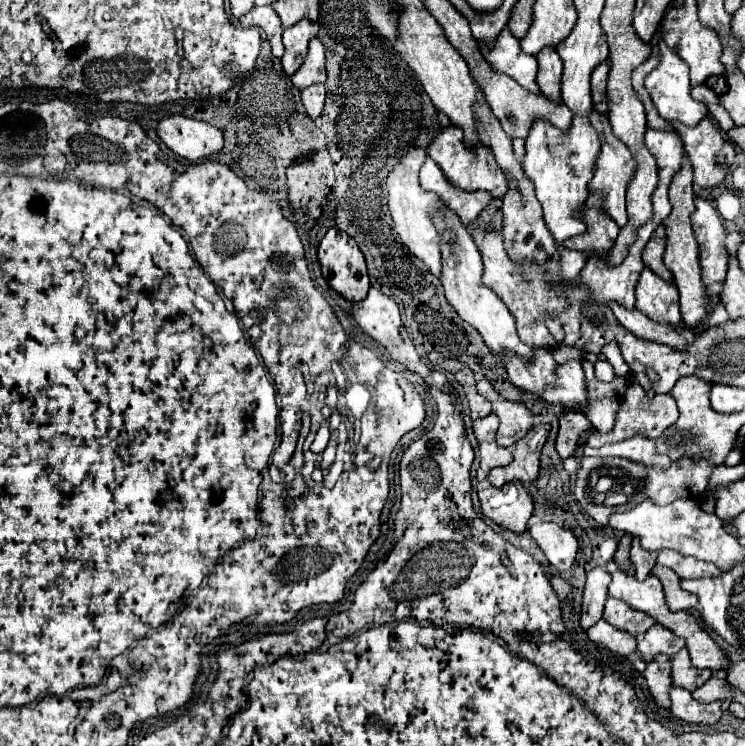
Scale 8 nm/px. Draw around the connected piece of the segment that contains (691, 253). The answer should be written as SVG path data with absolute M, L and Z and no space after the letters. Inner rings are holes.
M684 159L684 169L680 169L680 173L676 173L674 181L672 181L672 189L670 189L670 203L672 203L672 213L668 215L668 219L664 219L664 227L666 227L666 253L664 253L664 263L670 269L672 277L674 277L674 285L680 293L680 311L682 311L682 321L686 327L694 329L698 327L706 315L708 315L708 293L706 293L706 285L700 279L700 253L698 253L698 243L692 231L692 223L690 223L690 215L694 213L694 189L692 189L692 167L688 165L688 159Z

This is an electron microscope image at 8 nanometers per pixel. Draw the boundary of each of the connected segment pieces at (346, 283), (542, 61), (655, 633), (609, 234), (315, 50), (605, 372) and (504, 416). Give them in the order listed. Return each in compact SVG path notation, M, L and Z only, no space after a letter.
M330 229L318 247L318 261L328 285L348 301L360 301L370 289L364 255L356 241L340 229Z
M546 49L538 59L538 85L542 95L554 103L562 103L560 85L562 85L562 59L554 49Z
M656 623L642 635L642 639L638 639L638 649L636 651L648 663L658 653L674 657L680 649L684 649L684 641L680 637L676 637L674 633L670 633L668 629L664 629L662 625Z
M588 205L588 209L584 209L584 221L588 221L588 233L584 233L584 237L564 241L564 247L586 255L608 255L608 251L614 247L620 227L616 227L614 221L608 221L608 217L604 217L596 205Z
M318 37L310 41L310 51L300 65L300 69L292 75L292 83L298 89L306 89L314 83L324 83L326 81L326 71L324 71L324 45L320 43Z
M598 360L594 364L595 376L598 380L609 382L616 377L612 366L607 361Z
M480 379L476 387L492 403L492 413L500 419L500 427L496 433L496 443L500 447L510 447L520 437L524 437L524 433L528 433L528 429L532 427L532 413L524 405L500 397L486 379Z

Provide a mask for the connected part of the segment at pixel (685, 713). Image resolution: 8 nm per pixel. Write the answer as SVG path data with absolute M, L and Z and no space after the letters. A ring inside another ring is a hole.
M672 687L670 691L670 713L682 721L692 721L692 723L706 723L706 725L714 725L720 715L722 715L722 703L720 701L712 701L712 703L700 703L694 701L690 691L680 689L680 687Z

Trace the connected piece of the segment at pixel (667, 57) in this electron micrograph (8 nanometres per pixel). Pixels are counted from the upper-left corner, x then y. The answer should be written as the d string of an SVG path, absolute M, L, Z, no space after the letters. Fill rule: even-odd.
M658 41L658 55L660 61L658 65L646 75L644 79L644 87L650 93L658 113L662 119L674 123L680 121L684 125L696 125L696 121L700 121L700 117L706 117L708 109L704 103L694 101L690 95L690 81L688 81L688 65L684 65L684 61L680 61L680 57L676 57L676 53L672 53L664 41Z

